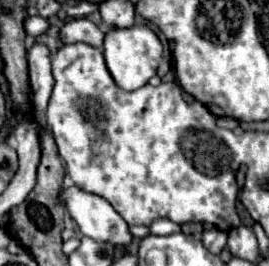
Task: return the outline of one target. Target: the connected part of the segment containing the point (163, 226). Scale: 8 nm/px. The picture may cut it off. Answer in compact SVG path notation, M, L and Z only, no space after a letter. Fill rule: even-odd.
M159 218L159 220L155 220L149 228L151 228L151 232L157 234L157 236L167 236L167 234L173 234L173 232L179 232L179 230L181 230L179 224L175 224L175 222L167 220L167 218Z

